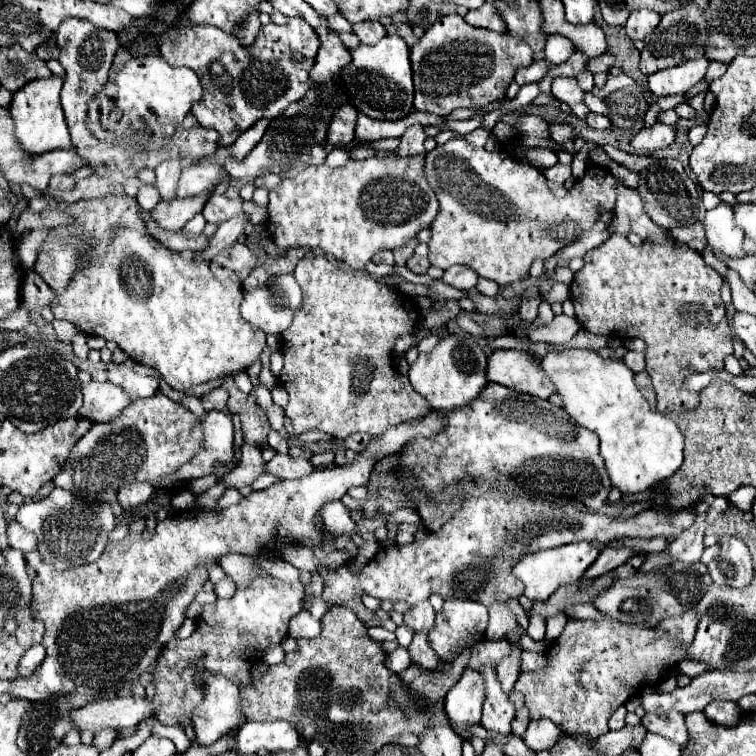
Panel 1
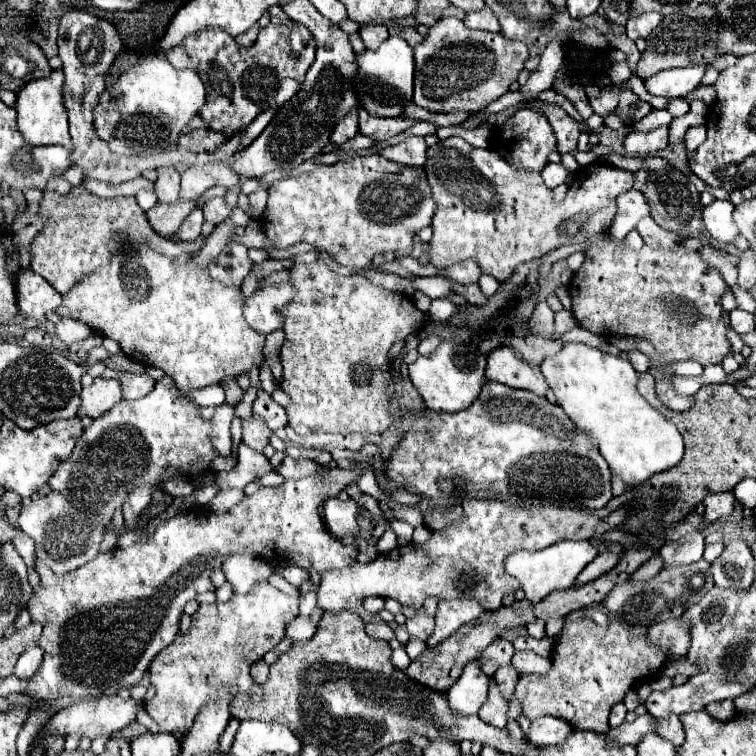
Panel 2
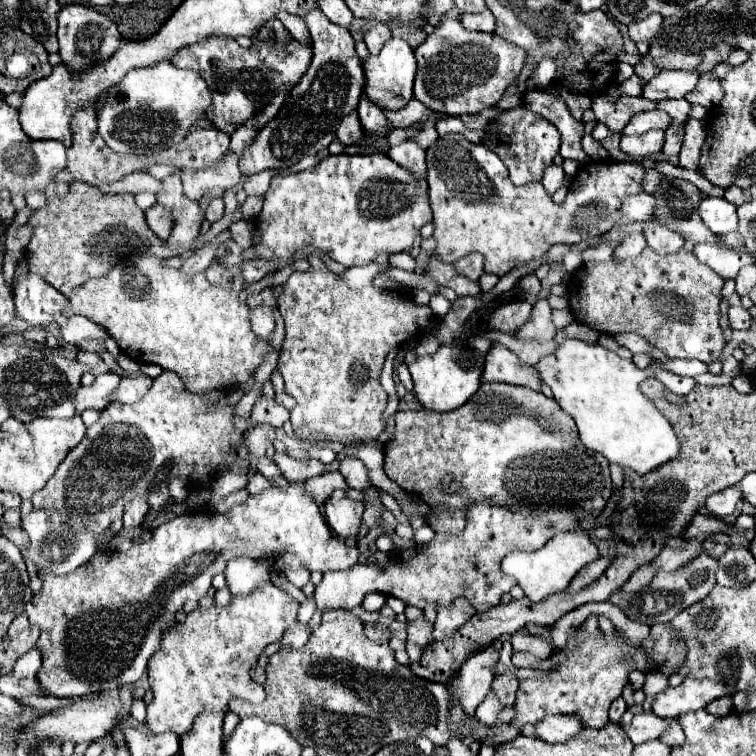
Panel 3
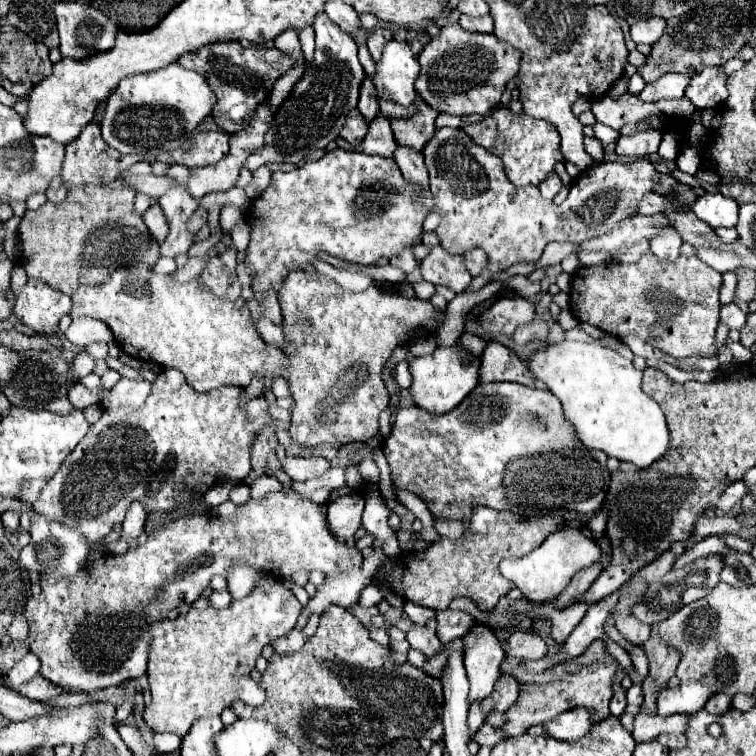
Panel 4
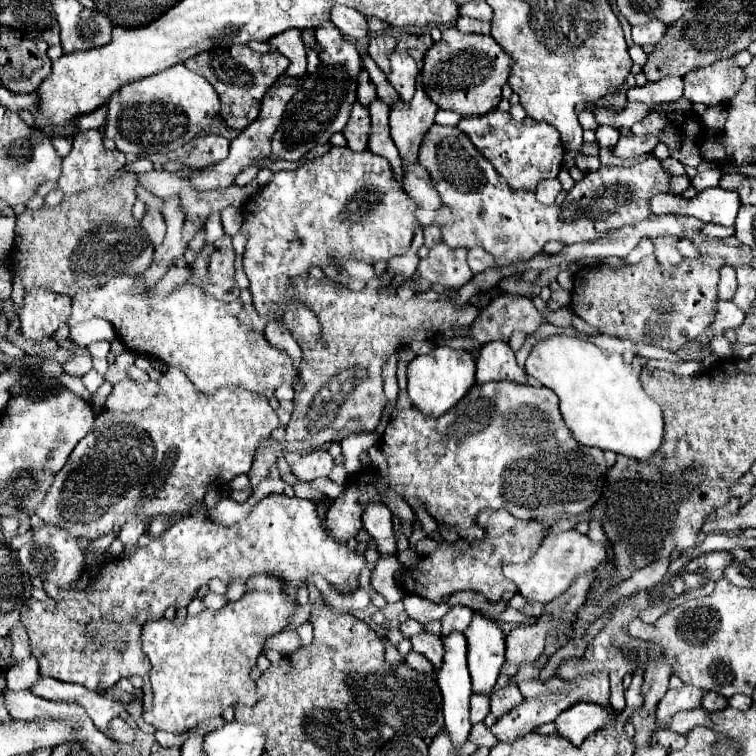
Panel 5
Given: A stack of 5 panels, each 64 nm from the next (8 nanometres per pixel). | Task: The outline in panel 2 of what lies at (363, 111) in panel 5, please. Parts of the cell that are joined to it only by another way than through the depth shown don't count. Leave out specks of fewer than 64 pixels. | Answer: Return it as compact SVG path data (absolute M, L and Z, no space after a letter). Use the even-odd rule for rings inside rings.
M358 110L350 112L344 120L340 120L340 122L338 122L338 126L334 128L334 132L332 132L330 140L332 140L334 144L338 144L338 146L340 146L340 144L344 144L344 142L352 140L356 134L358 134Z

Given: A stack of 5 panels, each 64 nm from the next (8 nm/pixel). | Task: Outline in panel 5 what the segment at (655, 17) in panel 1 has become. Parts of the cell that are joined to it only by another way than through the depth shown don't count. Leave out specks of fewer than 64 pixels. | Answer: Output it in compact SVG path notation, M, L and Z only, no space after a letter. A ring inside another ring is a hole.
M652 20L650 24L642 24L642 26L632 26L632 40L638 46L646 46L646 44L658 44L660 38L664 36L666 26L660 20Z

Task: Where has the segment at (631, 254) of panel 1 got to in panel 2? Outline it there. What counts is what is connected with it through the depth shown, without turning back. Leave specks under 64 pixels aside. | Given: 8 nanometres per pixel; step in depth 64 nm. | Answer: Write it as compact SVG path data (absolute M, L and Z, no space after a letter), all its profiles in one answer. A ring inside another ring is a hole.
M610 236L586 250L584 264L568 284L568 292L572 296L572 314L580 326L602 336L638 336L652 342L658 352L654 358L654 368L676 360L696 360L702 366L722 364L722 358L730 352L720 304L724 290L726 282L722 280L720 272L708 266L698 252L686 250L682 244L670 250L644 246L640 252L630 252L622 248L622 242ZM656 378L656 390L658 390L658 398L670 408L670 410L688 410L694 406L694 398L692 396L678 396L672 388L672 384L666 378Z

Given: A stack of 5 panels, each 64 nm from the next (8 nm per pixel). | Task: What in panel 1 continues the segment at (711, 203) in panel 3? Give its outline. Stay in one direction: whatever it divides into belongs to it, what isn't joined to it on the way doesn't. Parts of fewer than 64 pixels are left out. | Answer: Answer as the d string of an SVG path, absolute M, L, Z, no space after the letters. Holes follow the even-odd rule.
M720 202L716 208L706 210L704 216L704 230L706 238L714 250L716 256L720 258L744 258L746 252L742 250L742 240L744 232L734 224L732 218L732 206Z

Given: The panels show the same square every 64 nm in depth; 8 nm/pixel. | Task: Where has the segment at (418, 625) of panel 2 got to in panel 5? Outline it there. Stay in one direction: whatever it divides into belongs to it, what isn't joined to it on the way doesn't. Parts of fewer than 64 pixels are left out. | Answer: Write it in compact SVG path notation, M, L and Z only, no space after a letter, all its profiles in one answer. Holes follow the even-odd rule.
M422 632L418 636L412 636L410 642L412 642L412 650L414 652L420 652L422 656L426 656L434 664L436 670L442 666L444 646L442 646L442 640L438 636L428 634L428 632Z

